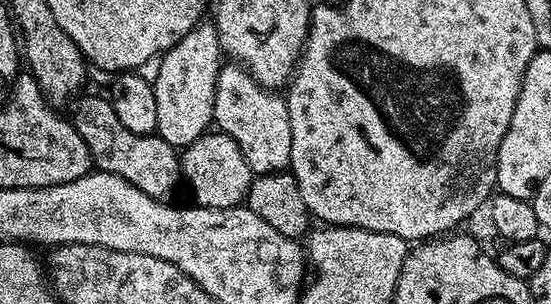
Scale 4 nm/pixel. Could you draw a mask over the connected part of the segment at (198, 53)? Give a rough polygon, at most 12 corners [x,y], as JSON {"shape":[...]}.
{"shape":[[215,23],[159,57],[156,132],[183,150],[213,127]]}

